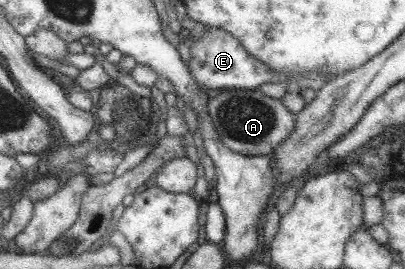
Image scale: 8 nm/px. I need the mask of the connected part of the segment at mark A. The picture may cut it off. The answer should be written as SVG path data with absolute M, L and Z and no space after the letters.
M229 89L219 90L207 99L207 114L211 119L211 126L217 135L217 141L230 151L249 155L270 154L273 149L283 142L291 131L294 131L295 114L290 113L279 99L268 97L258 89Z

